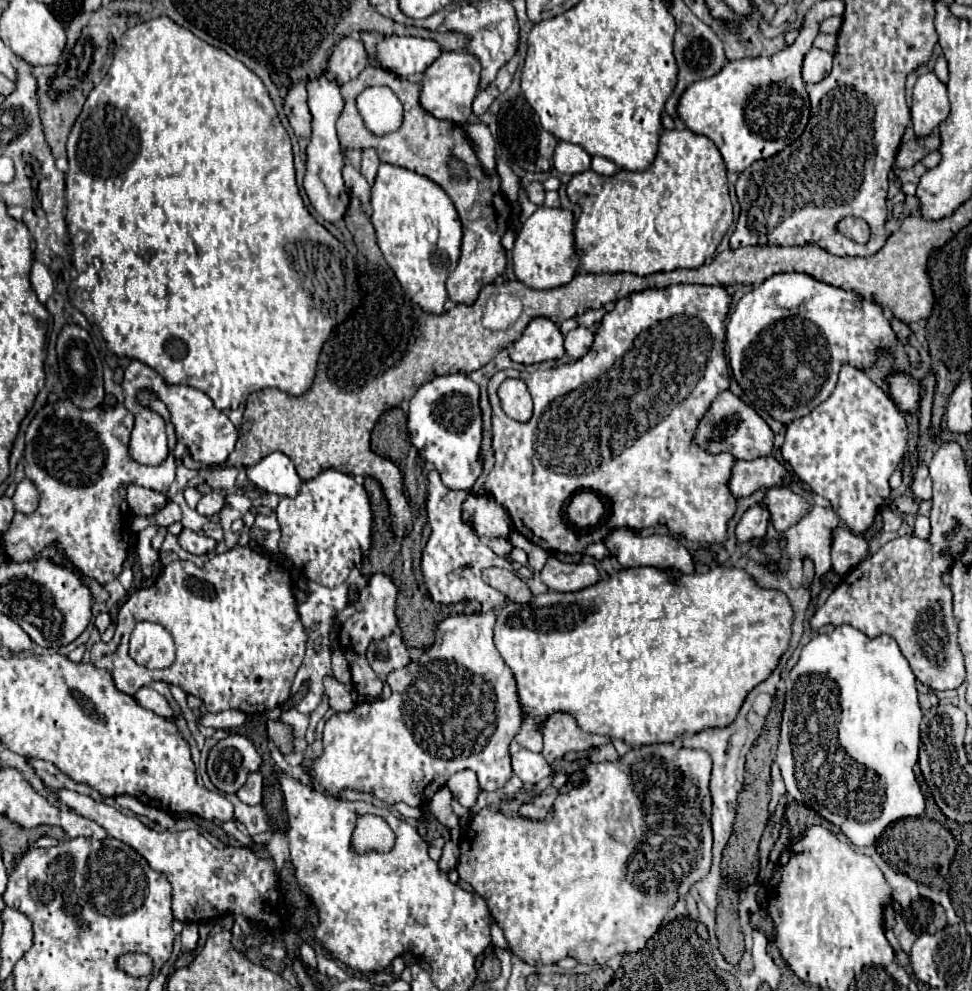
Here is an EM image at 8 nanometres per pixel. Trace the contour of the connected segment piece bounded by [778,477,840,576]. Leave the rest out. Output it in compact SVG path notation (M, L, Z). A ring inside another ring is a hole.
M791 478L791 482L789 488L804 496L811 504L812 504L812 512L810 514L806 514L798 524L794 524L790 530L786 530L784 532L784 546L786 546L786 556L782 558L782 560L778 560L778 564L780 564L780 568L782 568L782 572L786 572L788 570L788 558L804 558L804 556L810 556L812 560L814 560L814 570L816 570L816 574L826 574L828 570L832 570L832 562L830 562L830 546L832 546L832 540L834 540L834 528L838 528L840 526L840 520L838 520L838 516L832 512L832 510L828 510L828 508L822 508L820 506L816 506L814 502L813 495L803 490L798 481L795 478Z

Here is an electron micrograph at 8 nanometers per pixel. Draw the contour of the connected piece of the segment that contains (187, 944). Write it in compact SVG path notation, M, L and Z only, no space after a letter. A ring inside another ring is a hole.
M186 924L182 930L182 946L186 952L194 952L198 946L198 926L196 924Z

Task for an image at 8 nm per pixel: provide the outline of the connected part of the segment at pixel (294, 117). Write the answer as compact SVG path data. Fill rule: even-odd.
M294 84L288 90L286 102L284 102L284 112L296 132L296 136L310 138L312 134L312 114L306 104L306 86L304 84Z

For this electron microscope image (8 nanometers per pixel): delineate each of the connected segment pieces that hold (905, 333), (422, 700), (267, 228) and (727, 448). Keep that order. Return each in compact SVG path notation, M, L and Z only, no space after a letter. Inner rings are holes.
M892 316L892 320L890 320L890 324L892 324L892 330L898 334L898 338L902 340L902 344L906 344L906 342L908 342L908 338L912 336L910 326L908 326L906 322L902 322L902 320L898 320L898 318L894 318L894 316Z
M486 612L486 614L456 614L456 616L448 616L446 620L442 620L436 628L436 636L434 636L434 644L414 662L410 662L408 666L404 668L398 668L394 670L390 676L388 676L388 686L392 690L390 698L386 700L376 700L376 702L358 702L354 704L352 710L348 712L336 712L332 714L328 720L326 720L323 730L323 752L314 758L312 762L312 768L310 768L310 776L320 784L322 790L326 790L328 794L338 794L340 790L344 788L350 788L350 790L358 790L358 792L366 792L366 794L372 794L376 796L378 800L386 802L386 804L398 804L398 802L406 802L408 806L420 806L424 802L428 802L436 790L440 790L442 786L446 786L448 778L464 768L470 768L478 774L478 780L480 780L480 786L482 790L486 792L494 792L498 788L504 788L506 782L510 780L512 776L512 768L510 768L510 754L508 754L508 744L512 742L512 738L516 736L518 728L520 728L520 722L522 722L522 710L520 710L520 700L518 700L518 694L516 694L516 680L512 676L512 670L506 666L506 662L500 658L500 664L498 664L498 650L492 642L492 628L494 628L494 622L496 622L496 614L494 612ZM406 692L406 720L404 720L404 700L402 700L402 694Z
M160 16L160 18L154 18L154 20L148 20L148 22L142 22L142 24L136 24L134 28L130 28L124 36L122 36L122 42L120 42L120 48L118 52L114 54L114 60L106 72L106 76L102 78L102 82L88 94L88 100L68 136L68 162L70 162L70 168L66 172L66 200L68 200L68 212L66 212L66 220L68 220L68 230L70 230L70 238L72 238L72 246L74 246L74 254L72 254L72 260L74 260L74 266L76 266L76 272L78 276L70 282L68 286L68 298L72 302L74 308L78 308L86 318L88 322L96 322L100 326L100 332L108 344L108 348L120 356L120 358L130 358L130 360L140 360L144 362L146 366L150 366L152 370L156 370L158 374L164 376L164 380L168 384L186 384L186 386L194 386L202 392L206 392L214 406L218 410L226 410L226 408L238 408L240 404L246 402L248 394L252 392L258 392L262 388L278 388L290 396L300 396L304 394L312 382L314 382L314 372L316 372L316 364L318 364L318 356L320 356L320 350L324 346L324 342L330 338L332 330L344 322L364 300L364 292L360 290L358 286L358 280L356 280L356 266L354 266L354 256L352 260L348 260L348 250L346 246L334 238L322 224L316 222L316 218L308 212L308 208L304 206L304 200L300 196L300 190L296 186L296 170L294 170L294 158L292 158L292 146L290 146L290 136L286 132L286 128L282 126L280 118L278 118L278 112L276 112L276 106L264 86L264 82L250 70L246 68L240 60L232 58L228 52L220 50L220 48L214 48L210 44L206 44L204 40L200 40L198 36L194 36L190 30L178 26L174 20L170 20L168 16ZM292 248L310 248L310 272L308 274L302 274L300 270L294 270L294 260L292 260ZM310 278L310 284L314 284L316 292L310 292L306 290L304 282Z
M726 390L710 406L710 410L706 412L706 418L702 418L702 422L698 426L696 442L704 450L710 450L712 454L730 452L738 460L754 460L754 458L772 454L774 432L750 406L746 406L738 396L734 396L730 390Z

